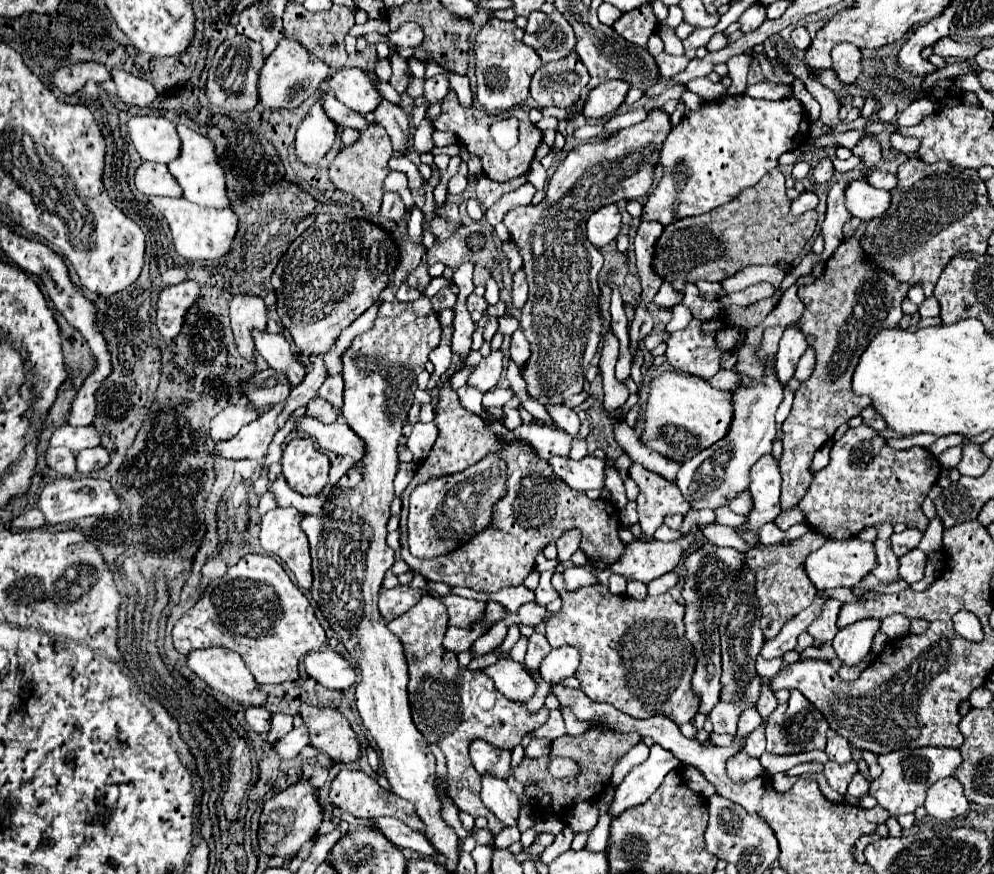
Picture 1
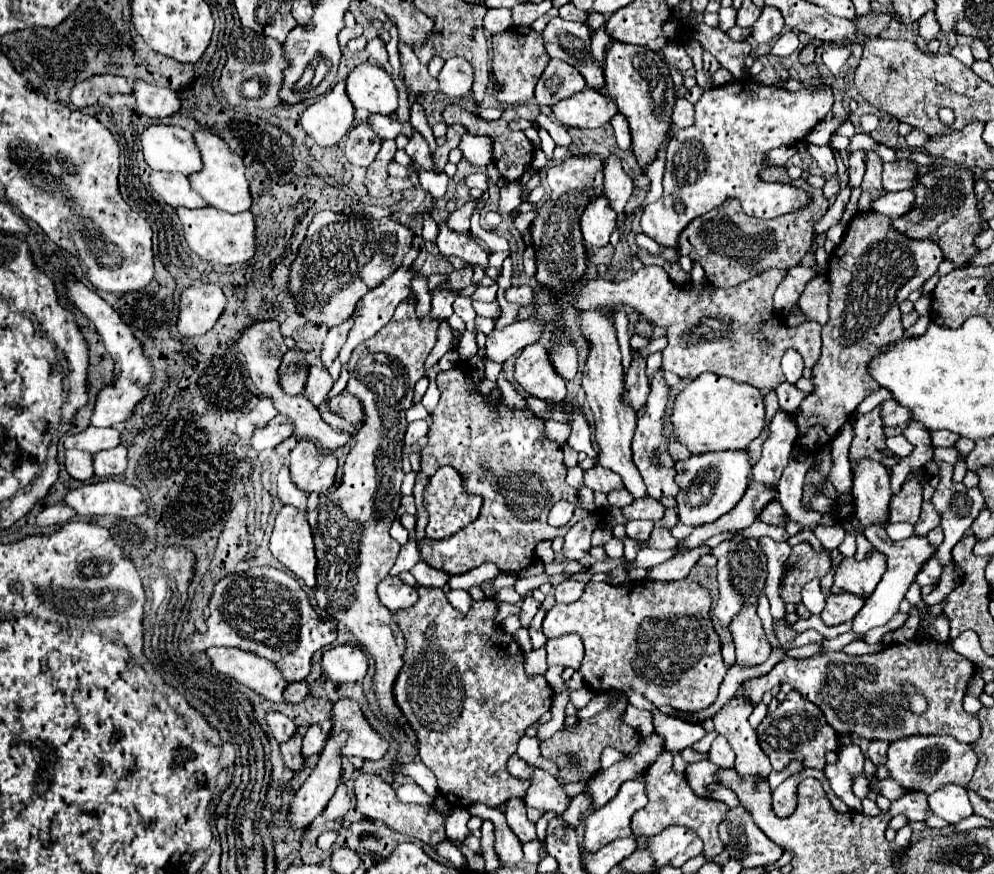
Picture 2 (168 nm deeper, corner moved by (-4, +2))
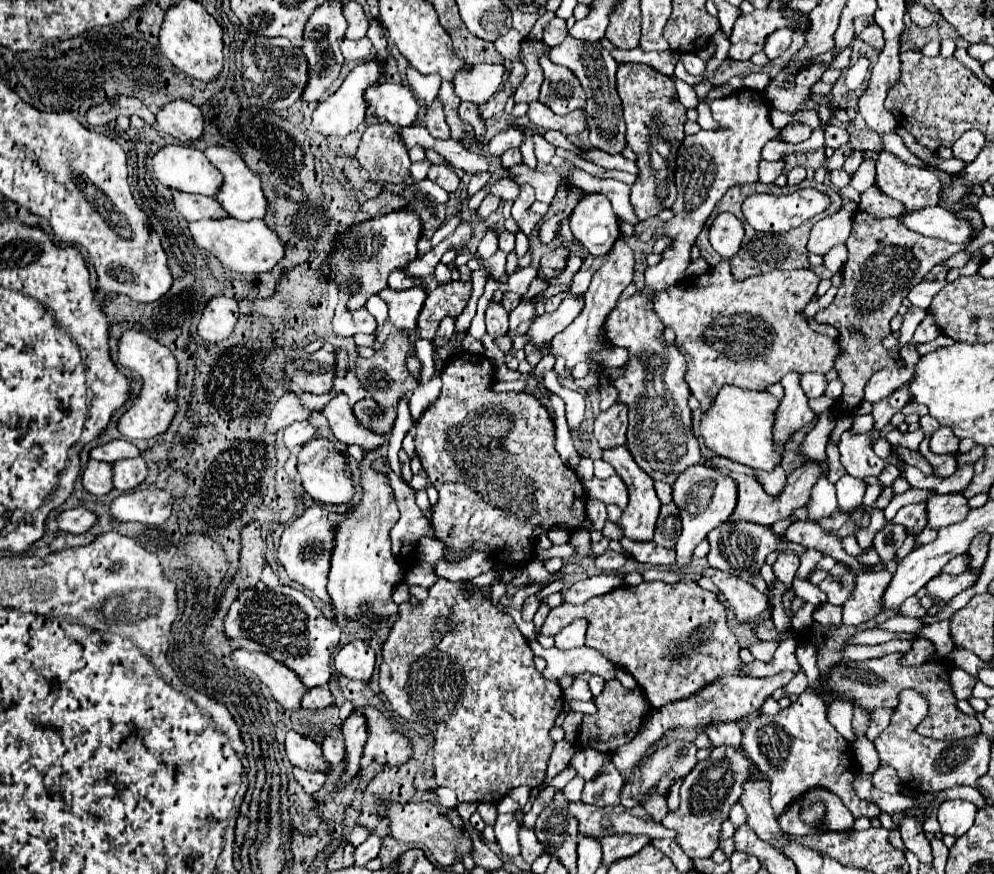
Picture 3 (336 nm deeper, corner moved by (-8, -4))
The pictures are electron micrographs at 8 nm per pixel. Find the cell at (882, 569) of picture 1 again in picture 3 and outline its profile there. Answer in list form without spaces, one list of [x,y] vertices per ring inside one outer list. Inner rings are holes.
[[[844,432],[838,444],[838,450],[842,454],[842,466],[846,468],[846,472],[854,478],[866,480],[870,476],[880,476],[880,472],[884,470],[886,462],[882,458],[878,458],[870,446],[870,440],[876,438],[876,432],[868,432],[868,434],[850,434]]]

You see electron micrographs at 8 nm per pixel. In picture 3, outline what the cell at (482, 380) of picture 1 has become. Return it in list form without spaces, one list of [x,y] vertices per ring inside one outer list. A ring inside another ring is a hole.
[[[568,296],[566,300],[562,300],[558,310],[538,316],[526,334],[516,336],[512,342],[514,350],[524,350],[528,344],[534,344],[534,346],[548,344],[556,334],[560,334],[568,324],[574,322],[574,318],[580,314],[582,306],[584,306],[582,300]]]

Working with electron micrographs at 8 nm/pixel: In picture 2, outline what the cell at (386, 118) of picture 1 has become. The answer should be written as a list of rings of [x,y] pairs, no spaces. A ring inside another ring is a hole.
[[[414,132],[414,136],[412,136],[412,140],[408,142],[408,146],[406,146],[406,152],[408,152],[408,156],[412,156],[424,170],[432,170],[432,172],[440,172],[438,168],[436,168],[436,164],[434,164],[434,158],[432,158],[432,152],[430,152],[430,148],[428,148],[428,144],[426,144],[426,140],[420,136],[420,132]]]

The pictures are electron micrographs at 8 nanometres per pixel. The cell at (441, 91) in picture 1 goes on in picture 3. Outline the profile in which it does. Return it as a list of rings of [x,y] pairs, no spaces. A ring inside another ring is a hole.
[[[474,64],[468,70],[456,72],[452,84],[460,100],[484,104],[502,84],[504,66],[502,64]]]

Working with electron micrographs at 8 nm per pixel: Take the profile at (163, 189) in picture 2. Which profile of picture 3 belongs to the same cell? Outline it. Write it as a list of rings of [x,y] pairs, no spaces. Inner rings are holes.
[[[170,188],[172,196],[174,196],[174,206],[176,210],[188,220],[202,220],[202,218],[224,218],[228,216],[226,210],[216,202],[216,198],[210,196],[202,196],[202,194],[186,194],[180,190]]]

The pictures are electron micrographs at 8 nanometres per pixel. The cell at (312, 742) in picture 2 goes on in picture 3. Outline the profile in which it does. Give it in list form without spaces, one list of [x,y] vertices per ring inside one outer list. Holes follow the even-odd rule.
[[[324,738],[322,740],[322,754],[328,764],[340,764],[344,760],[344,742],[342,738]]]

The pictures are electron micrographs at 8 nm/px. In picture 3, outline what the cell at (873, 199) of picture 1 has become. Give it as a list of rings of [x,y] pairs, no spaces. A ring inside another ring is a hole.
[[[928,206],[922,210],[912,210],[900,216],[900,222],[922,236],[934,236],[948,242],[964,244],[968,242],[972,230],[968,222],[958,220],[950,210],[942,206]]]

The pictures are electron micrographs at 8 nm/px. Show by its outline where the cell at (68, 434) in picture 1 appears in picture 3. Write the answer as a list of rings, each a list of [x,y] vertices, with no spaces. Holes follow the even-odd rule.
[[[110,440],[110,442],[90,450],[90,458],[104,460],[104,462],[116,462],[120,458],[136,458],[136,456],[140,456],[140,452],[128,440]]]

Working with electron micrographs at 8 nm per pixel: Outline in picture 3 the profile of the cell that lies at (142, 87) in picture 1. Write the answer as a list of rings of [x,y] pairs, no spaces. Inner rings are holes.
[[[188,100],[168,102],[156,112],[156,122],[154,122],[154,126],[160,132],[168,132],[176,136],[180,142],[198,138],[202,134],[202,124],[204,116],[200,108]]]

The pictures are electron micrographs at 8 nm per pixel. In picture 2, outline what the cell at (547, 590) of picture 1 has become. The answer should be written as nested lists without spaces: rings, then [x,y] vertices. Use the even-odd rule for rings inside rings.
[[[570,578],[570,580],[564,580],[556,586],[556,602],[576,602],[582,592],[584,592],[584,582],[582,580],[576,580],[576,578]]]

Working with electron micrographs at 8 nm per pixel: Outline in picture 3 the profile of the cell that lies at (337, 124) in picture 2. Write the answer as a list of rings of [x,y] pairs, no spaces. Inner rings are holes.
[[[368,62],[368,64],[356,66],[348,74],[348,78],[344,80],[344,84],[338,88],[336,94],[318,102],[316,110],[312,112],[312,128],[322,136],[338,136],[338,138],[344,138],[350,132],[354,132],[358,128],[358,124],[364,122],[364,114],[366,114],[366,102],[364,102],[362,94],[368,88],[368,84],[378,82],[378,76],[382,72],[384,72],[384,66],[378,64],[378,62]]]

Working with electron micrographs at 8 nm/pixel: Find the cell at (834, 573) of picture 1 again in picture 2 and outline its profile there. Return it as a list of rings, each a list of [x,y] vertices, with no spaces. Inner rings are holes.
[[[876,550],[870,552],[870,558],[864,558],[860,562],[854,558],[844,558],[836,570],[834,584],[848,594],[870,596],[876,584],[880,582],[884,568],[886,568],[884,554]]]

